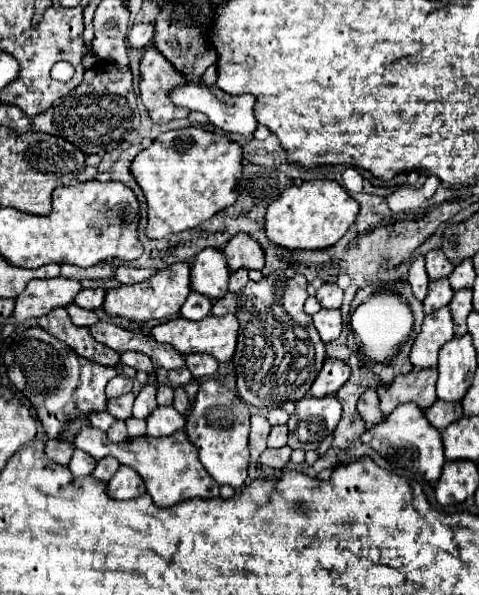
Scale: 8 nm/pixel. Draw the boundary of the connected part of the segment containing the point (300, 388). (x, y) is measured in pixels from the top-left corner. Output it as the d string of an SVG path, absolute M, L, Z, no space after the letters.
M287 268L265 276L261 282L249 280L243 290L235 294L227 292L223 298L215 300L213 316L235 314L241 324L233 364L237 370L237 392L247 404L277 408L287 400L297 402L307 396L325 362L325 344L311 316L303 310L307 296L305 276Z

